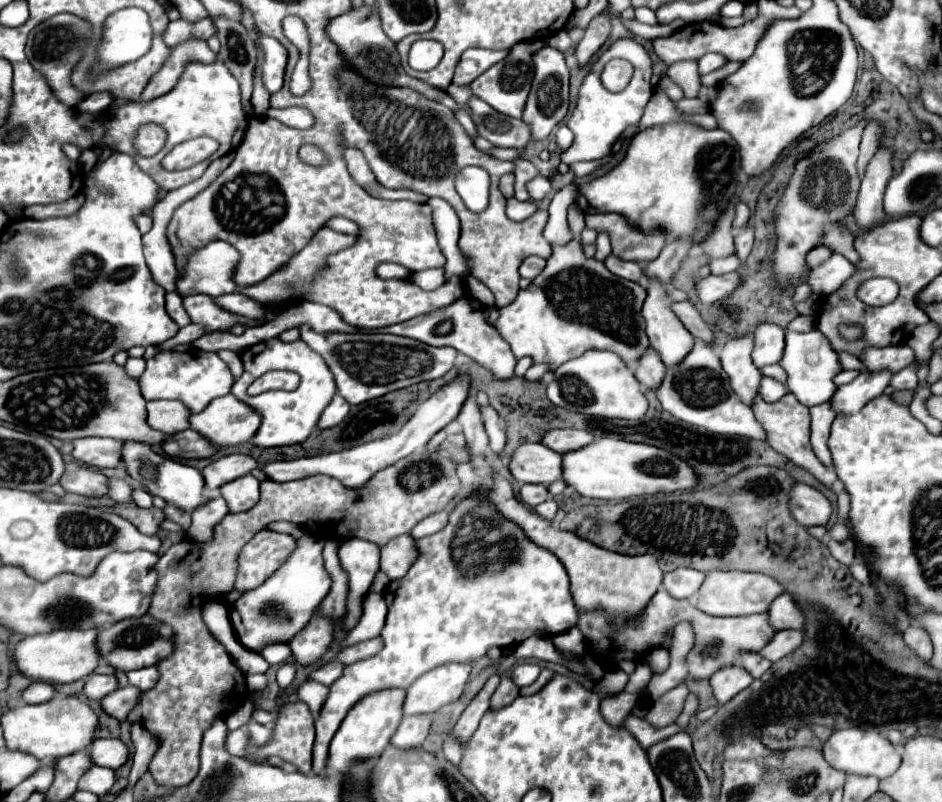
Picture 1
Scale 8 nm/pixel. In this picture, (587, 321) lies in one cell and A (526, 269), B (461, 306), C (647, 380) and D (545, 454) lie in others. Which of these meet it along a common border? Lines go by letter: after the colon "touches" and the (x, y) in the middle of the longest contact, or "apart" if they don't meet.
A: touches (541, 271)
B: touches (504, 340)
C: touches (641, 357)
D: apart

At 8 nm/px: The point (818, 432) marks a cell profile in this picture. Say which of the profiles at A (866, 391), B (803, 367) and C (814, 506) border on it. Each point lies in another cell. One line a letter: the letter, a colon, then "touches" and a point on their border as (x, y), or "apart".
A: touches (831, 409)
B: touches (818, 404)
C: apart

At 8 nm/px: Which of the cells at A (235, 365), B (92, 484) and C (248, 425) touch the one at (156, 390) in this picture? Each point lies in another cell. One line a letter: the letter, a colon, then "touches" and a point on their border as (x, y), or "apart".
A: touches (227, 365)
B: apart
C: touches (210, 402)

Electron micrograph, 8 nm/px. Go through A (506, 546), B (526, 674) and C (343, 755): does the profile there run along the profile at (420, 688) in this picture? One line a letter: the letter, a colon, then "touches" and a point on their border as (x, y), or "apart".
A: touches (438, 666)
B: apart
C: touches (402, 703)

